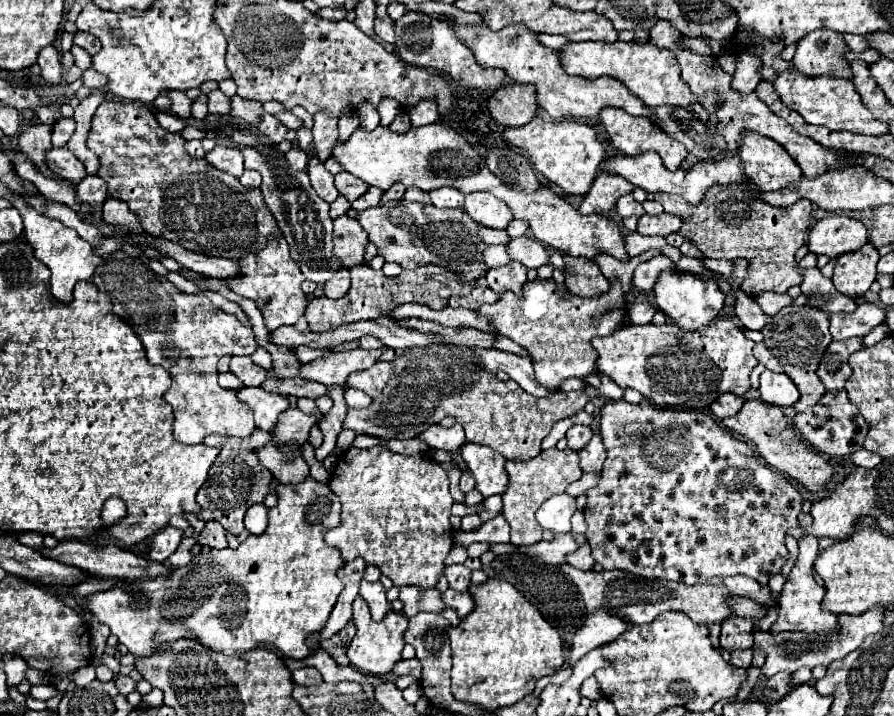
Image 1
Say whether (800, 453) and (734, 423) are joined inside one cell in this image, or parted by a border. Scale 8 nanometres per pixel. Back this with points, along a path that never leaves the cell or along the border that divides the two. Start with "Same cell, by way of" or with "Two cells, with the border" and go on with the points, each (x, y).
Same cell, by way of (783, 454)

